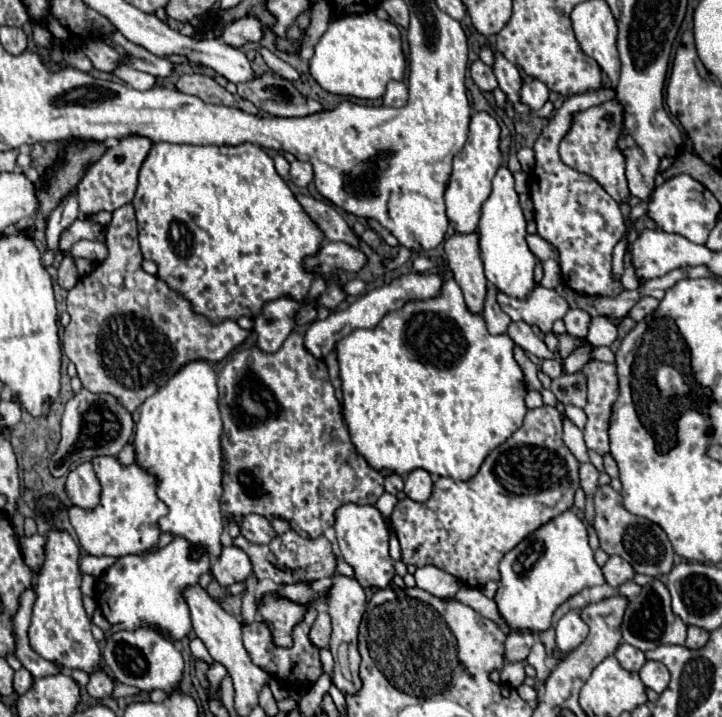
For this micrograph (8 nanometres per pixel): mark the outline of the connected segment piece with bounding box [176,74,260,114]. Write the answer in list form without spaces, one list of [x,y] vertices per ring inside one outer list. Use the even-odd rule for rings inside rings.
[[[186,74],[186,76],[180,76],[180,80],[176,82],[176,88],[184,94],[192,94],[192,96],[198,96],[200,100],[208,102],[208,104],[224,104],[224,106],[232,106],[232,108],[240,108],[248,114],[260,114],[260,110],[240,98],[238,94],[230,94],[226,88],[222,88],[220,84],[214,82],[214,78],[210,78],[208,74]]]

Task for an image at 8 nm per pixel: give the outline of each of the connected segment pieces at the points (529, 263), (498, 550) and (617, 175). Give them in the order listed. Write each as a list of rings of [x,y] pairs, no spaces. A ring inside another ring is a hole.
[[[500,166],[492,180],[492,194],[482,204],[482,216],[478,224],[480,238],[480,256],[484,262],[484,276],[490,284],[494,284],[500,292],[526,298],[526,294],[534,288],[534,266],[536,258],[526,246],[526,220],[522,216],[522,208],[518,204],[518,194],[514,190],[514,176],[506,166]]]
[[[546,404],[528,410],[522,428],[488,454],[480,472],[474,478],[466,482],[438,478],[434,482],[432,496],[426,502],[414,502],[410,498],[404,498],[394,506],[390,522],[398,532],[402,562],[414,566],[434,564],[472,588],[480,588],[488,580],[498,580],[498,564],[508,550],[512,550],[526,536],[536,532],[536,528],[548,524],[548,520],[572,508],[574,494],[580,488],[578,468],[580,462],[562,442],[560,412],[554,406]]]
[[[612,98],[600,106],[592,106],[588,110],[576,112],[572,116],[572,126],[568,134],[560,142],[560,160],[582,172],[592,176],[616,202],[626,202],[630,196],[624,168],[626,168],[626,156],[618,148],[618,140],[624,138],[624,106]]]

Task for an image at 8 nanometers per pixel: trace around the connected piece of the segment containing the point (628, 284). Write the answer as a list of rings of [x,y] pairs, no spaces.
[[[626,248],[624,255],[624,273],[621,278],[621,283],[624,289],[627,290],[634,290],[639,287],[639,282],[635,276],[635,270],[631,262],[630,250],[628,250],[628,248]]]

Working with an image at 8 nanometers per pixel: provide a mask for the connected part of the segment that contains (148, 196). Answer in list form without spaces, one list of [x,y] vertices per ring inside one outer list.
[[[158,142],[152,146],[148,158],[144,160],[140,174],[138,174],[138,190],[132,200],[132,206],[136,210],[138,220],[138,232],[140,232],[140,248],[144,260],[152,260],[158,266],[156,278],[164,280],[178,296],[184,296],[192,304],[192,312],[204,316],[212,324],[220,324],[224,320],[238,320],[240,316],[256,318],[264,304],[280,298],[292,298],[296,302],[304,300],[304,296],[310,292],[312,282],[318,276],[308,276],[304,272],[304,256],[312,256],[316,248],[324,242],[324,236],[320,236],[320,228],[308,220],[308,214],[304,208],[300,208],[300,202],[294,198],[288,184],[278,176],[272,158],[256,144],[240,144],[240,146],[192,146],[192,144],[170,144],[170,142]]]

